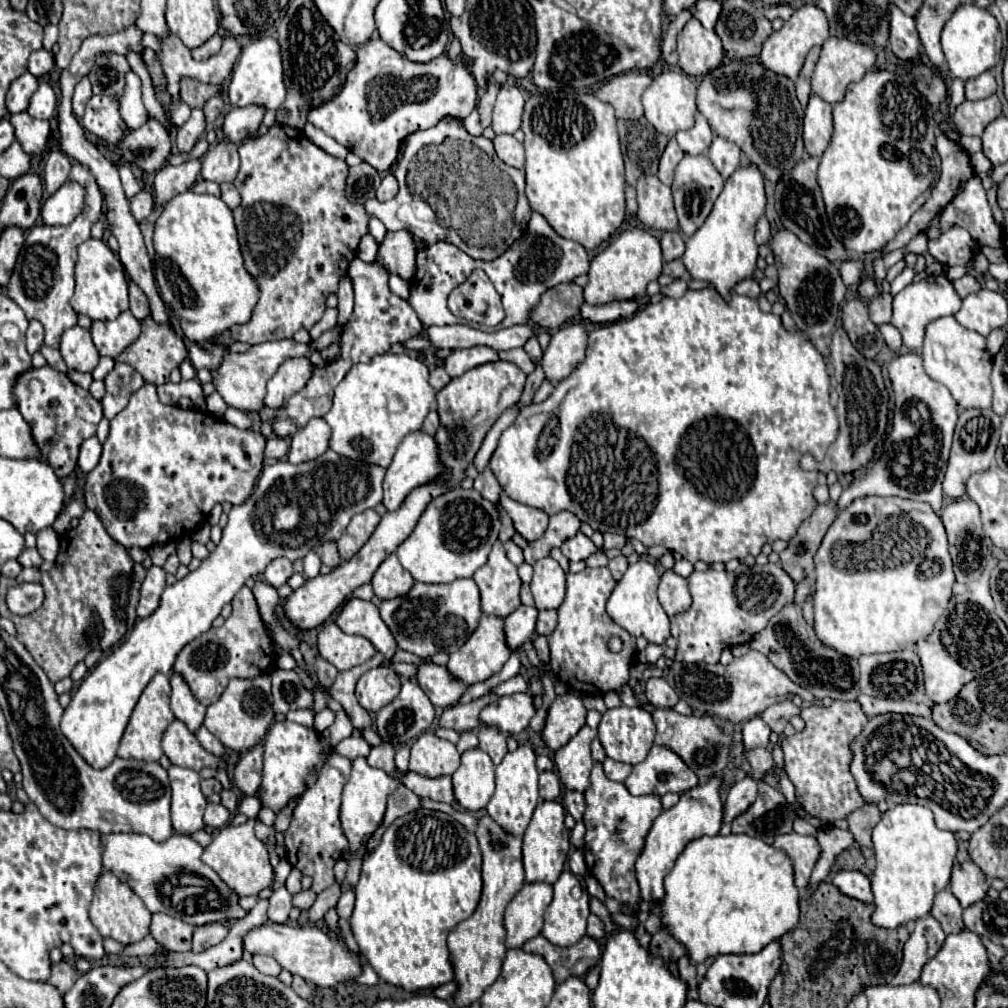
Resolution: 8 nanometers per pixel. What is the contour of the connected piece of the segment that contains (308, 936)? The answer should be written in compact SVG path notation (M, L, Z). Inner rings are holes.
M265 923L247 931L243 947L251 955L271 955L291 975L299 975L317 987L333 987L339 981L353 979L359 975L361 963L365 963L365 959L359 959L325 931L317 927L293 927L289 923Z

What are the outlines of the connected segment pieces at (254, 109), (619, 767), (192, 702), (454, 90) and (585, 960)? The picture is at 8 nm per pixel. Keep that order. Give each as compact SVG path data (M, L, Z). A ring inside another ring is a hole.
M259 105L231 109L223 121L225 137L231 143L243 143L245 139L253 137L253 133L257 133L257 129L263 121L263 115L265 115L265 109Z
M609 757L603 761L603 769L611 781L623 781L631 773L631 765L621 763L621 761L613 761Z
M171 675L171 711L175 719L183 721L191 733L197 733L205 719L205 705L201 705L193 693L189 691L187 683L179 675Z
M377 39L357 49L357 63L349 71L343 91L325 105L311 109L307 121L377 171L389 171L407 135L435 127L443 117L465 119L475 105L477 85L465 63L449 61L447 55L429 63L413 63Z
M539 935L535 939L529 939L523 945L523 951L541 955L547 961L547 965L553 969L555 983L565 981L569 975L583 977L601 957L597 941L591 937L583 937L573 947L557 947Z

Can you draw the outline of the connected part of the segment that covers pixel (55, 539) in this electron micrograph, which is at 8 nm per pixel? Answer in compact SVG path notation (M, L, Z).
M53 527L41 529L41 531L37 533L37 551L39 551L41 559L43 559L41 569L49 571L49 569L51 569L51 563L55 563L57 551L59 551L59 535L55 533Z

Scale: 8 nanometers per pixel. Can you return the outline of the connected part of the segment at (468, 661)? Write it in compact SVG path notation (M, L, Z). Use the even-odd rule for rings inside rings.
M483 615L479 621L479 627L473 631L473 635L467 639L467 643L449 655L449 663L447 669L449 673L465 683L465 685L475 685L481 683L493 675L497 675L501 671L501 667L505 665L505 661L509 659L511 649L505 643L505 633L503 633L503 619L501 617L493 617L493 615Z

